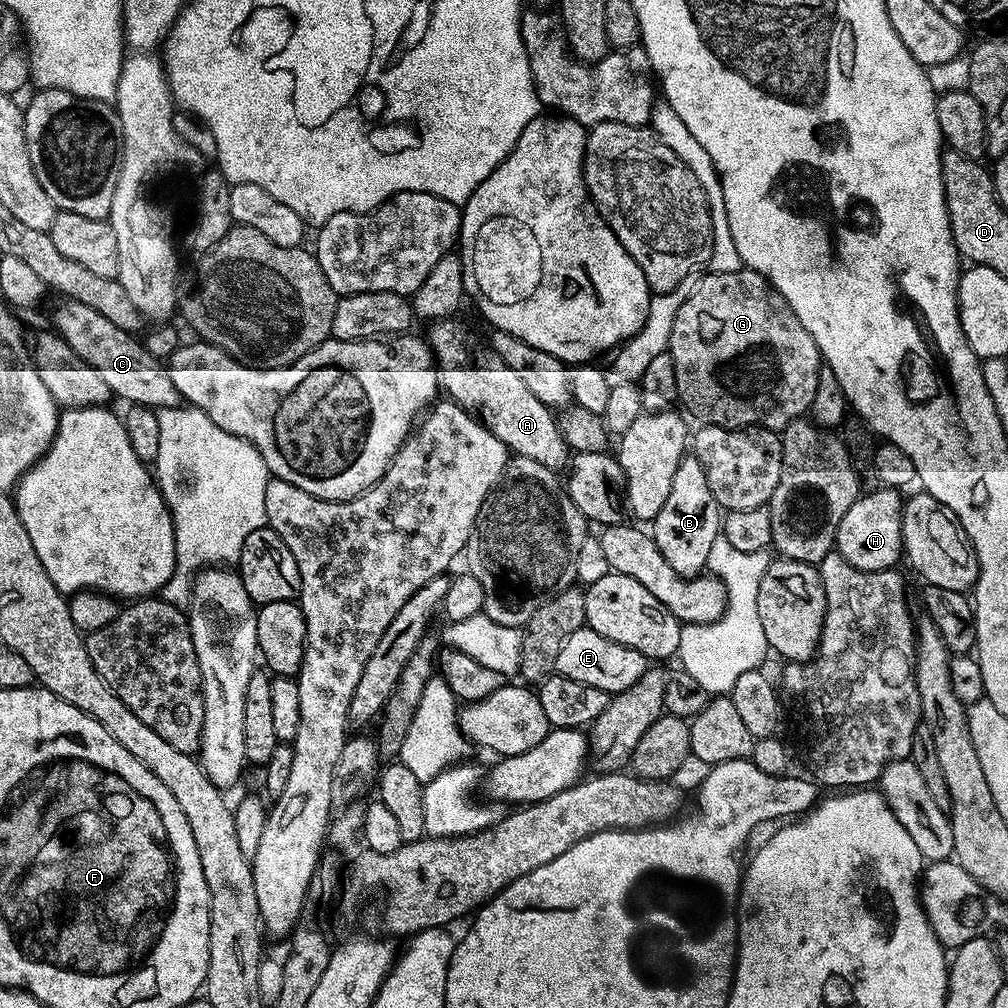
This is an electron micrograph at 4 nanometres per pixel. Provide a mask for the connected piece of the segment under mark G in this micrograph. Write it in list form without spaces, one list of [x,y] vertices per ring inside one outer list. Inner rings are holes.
[[[741,270],[739,272],[709,271],[707,275],[699,277],[701,280],[697,282],[696,289],[693,287],[689,291],[686,302],[682,302],[682,306],[672,323],[672,333],[670,334],[667,352],[672,356],[674,362],[679,403],[684,403],[697,416],[697,421],[706,424],[722,424],[725,428],[759,426],[761,428],[782,430],[789,422],[801,419],[811,409],[814,390],[818,390],[820,369],[822,367],[822,357],[818,346],[814,342],[814,338],[810,338],[806,326],[802,326],[802,322],[798,322],[798,318],[794,314],[794,310],[790,310],[786,298],[782,298],[782,294],[778,294],[778,290],[769,284],[765,276],[760,276],[751,270]]]

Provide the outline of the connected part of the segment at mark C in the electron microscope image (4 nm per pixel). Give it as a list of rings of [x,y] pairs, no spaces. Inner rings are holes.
[[[67,298],[59,302],[52,312],[53,329],[84,362],[93,366],[117,399],[120,397],[125,403],[155,409],[177,408],[181,405],[180,395],[177,387],[170,381],[167,367],[150,354],[133,333],[119,329],[114,322],[110,322],[85,303]]]

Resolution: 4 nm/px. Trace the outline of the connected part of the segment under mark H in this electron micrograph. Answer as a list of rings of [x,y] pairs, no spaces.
[[[880,486],[877,489],[877,492],[865,491],[856,499],[854,506],[850,506],[850,510],[846,510],[842,522],[838,522],[838,532],[836,534],[835,551],[840,552],[842,558],[846,558],[846,562],[850,562],[850,566],[867,572],[886,572],[895,569],[899,560],[901,563],[904,550],[904,539],[900,531],[902,530],[902,518],[904,517],[905,497],[894,488]]]

